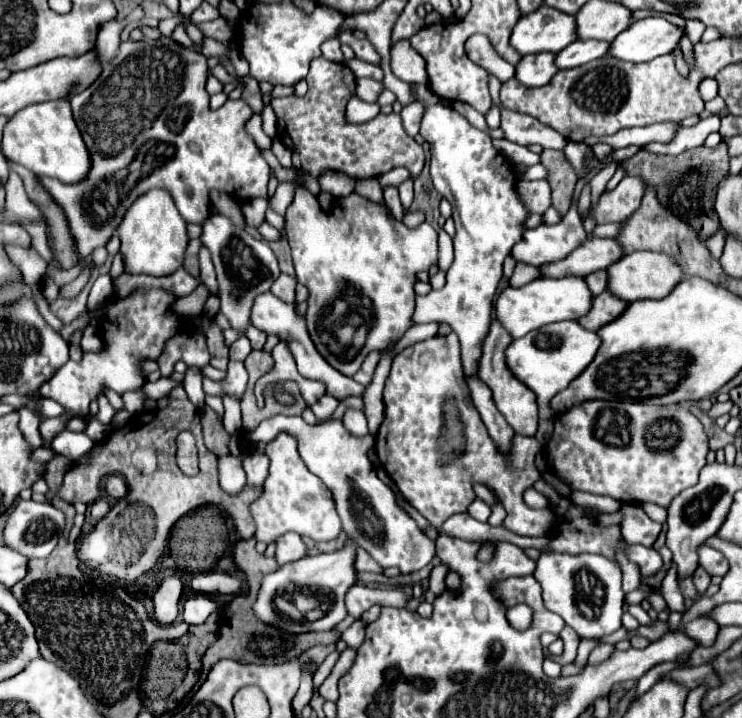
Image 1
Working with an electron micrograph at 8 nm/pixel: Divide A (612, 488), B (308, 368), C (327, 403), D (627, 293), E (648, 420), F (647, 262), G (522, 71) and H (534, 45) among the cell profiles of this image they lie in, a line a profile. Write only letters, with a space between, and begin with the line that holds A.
A E
B
C
D F
G
H

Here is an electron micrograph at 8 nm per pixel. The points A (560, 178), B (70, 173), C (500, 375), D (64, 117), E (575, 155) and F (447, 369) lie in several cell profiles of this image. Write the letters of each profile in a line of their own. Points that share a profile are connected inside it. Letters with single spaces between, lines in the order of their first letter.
A
B D
C
E
F

